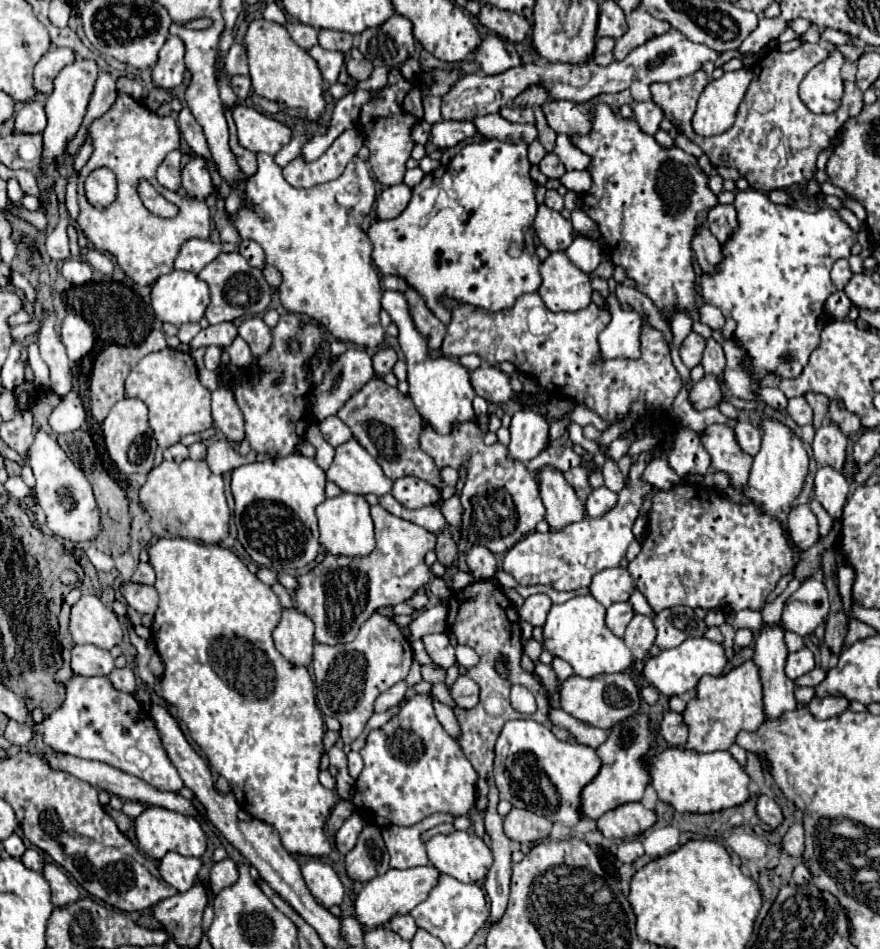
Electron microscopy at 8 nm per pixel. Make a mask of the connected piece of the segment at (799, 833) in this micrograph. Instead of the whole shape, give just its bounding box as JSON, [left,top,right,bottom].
[782,821,804,857]

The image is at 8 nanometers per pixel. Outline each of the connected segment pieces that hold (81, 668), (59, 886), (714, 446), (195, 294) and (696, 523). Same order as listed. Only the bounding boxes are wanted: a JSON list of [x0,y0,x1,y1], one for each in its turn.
[[72,645,114,677],[44,863,80,907],[702,425,752,487],[152,271,208,325],[628,485,798,613]]

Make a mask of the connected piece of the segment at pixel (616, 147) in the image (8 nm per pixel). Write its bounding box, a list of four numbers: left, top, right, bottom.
[570,103,718,321]

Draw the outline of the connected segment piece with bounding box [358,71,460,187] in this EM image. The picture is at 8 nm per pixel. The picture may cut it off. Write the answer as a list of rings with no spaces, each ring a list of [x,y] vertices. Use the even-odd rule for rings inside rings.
[[[390,71],[388,75],[388,85],[378,91],[380,97],[384,97],[384,101],[376,101],[376,105],[364,105],[362,113],[360,113],[360,131],[366,137],[366,147],[370,149],[370,167],[376,175],[376,179],[390,187],[390,185],[398,185],[402,183],[404,171],[406,171],[406,161],[410,159],[410,151],[414,147],[414,141],[410,139],[410,129],[416,121],[422,119],[424,111],[422,111],[422,95],[442,95],[448,93],[448,89],[456,83],[458,79],[458,71],[434,71],[434,85],[432,87],[422,87],[416,85],[412,81],[406,81],[400,71]]]

